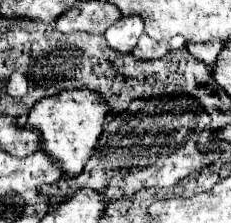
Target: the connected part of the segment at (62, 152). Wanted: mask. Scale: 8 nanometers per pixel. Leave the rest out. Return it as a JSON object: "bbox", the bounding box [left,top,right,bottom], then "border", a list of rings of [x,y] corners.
{"bbox":[24,89,108,177],"border":[[[74,89],[40,99],[28,113],[28,123],[24,127],[30,127],[30,131],[42,131],[40,151],[50,155],[54,165],[58,165],[66,177],[78,177],[96,147],[106,115],[108,107],[98,93]]]}

